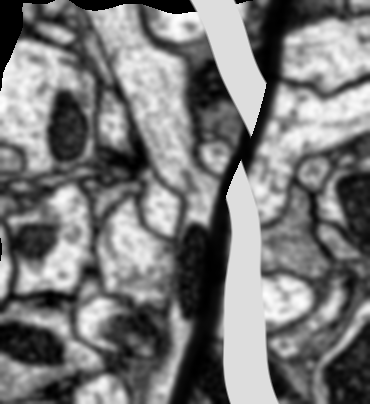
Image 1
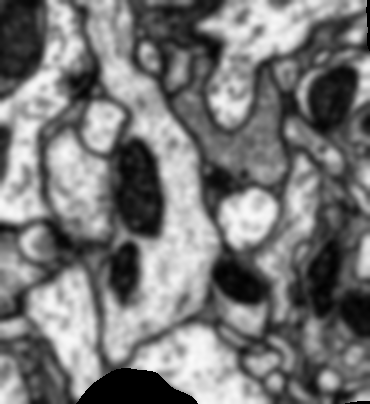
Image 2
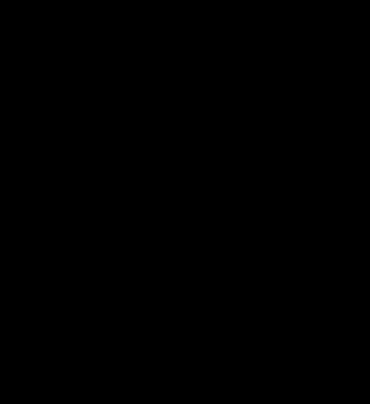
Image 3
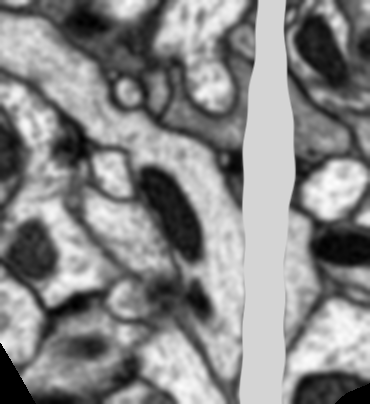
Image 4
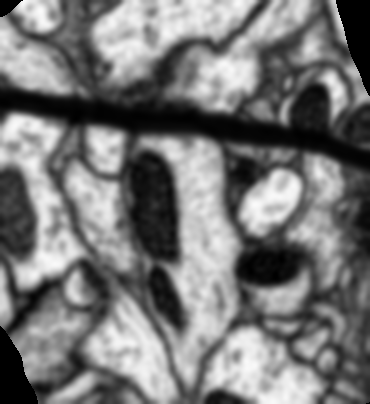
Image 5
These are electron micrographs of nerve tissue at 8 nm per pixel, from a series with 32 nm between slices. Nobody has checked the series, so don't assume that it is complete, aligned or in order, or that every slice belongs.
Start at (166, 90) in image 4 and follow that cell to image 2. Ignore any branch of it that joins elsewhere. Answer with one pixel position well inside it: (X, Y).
(178, 57)

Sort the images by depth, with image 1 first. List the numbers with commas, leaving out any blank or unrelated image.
1, 4, 2, 5

